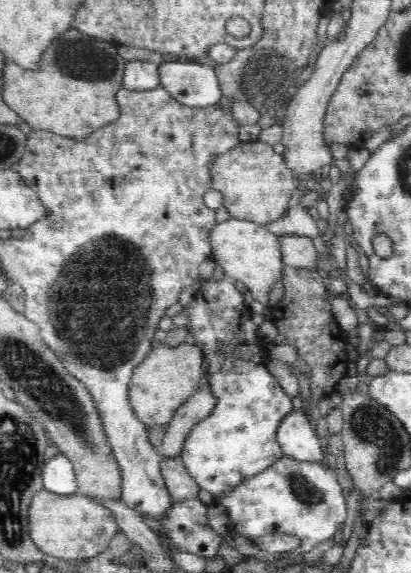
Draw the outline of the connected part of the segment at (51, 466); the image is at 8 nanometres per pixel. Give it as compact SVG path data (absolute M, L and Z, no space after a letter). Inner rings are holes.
M60 453L45 462L41 477L45 490L59 495L77 493L77 478L74 465L65 454Z

